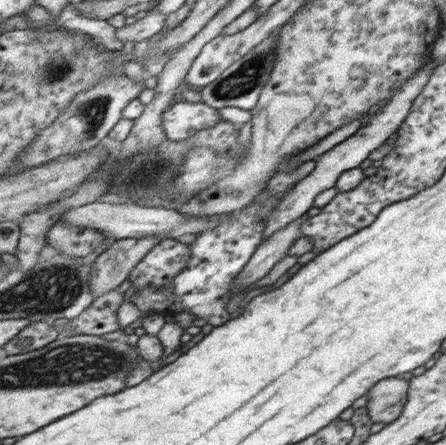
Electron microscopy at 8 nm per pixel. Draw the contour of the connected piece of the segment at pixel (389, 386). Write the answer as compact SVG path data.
M389 377L381 379L366 394L364 406L371 423L387 425L401 415L408 394L408 381Z

